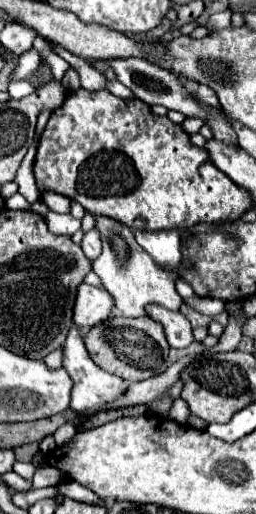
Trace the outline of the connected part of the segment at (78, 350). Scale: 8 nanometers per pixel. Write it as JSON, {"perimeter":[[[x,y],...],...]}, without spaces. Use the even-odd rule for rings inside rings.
{"perimeter":[[[71,325],[65,345],[63,345],[63,369],[67,369],[71,381],[73,381],[73,389],[71,389],[71,405],[69,409],[81,413],[83,409],[91,409],[91,407],[99,407],[105,405],[113,399],[117,399],[125,389],[127,389],[127,381],[111,375],[111,373],[103,373],[103,369],[99,369],[87,349],[85,349],[85,341],[83,341],[83,331],[77,325]]]}

